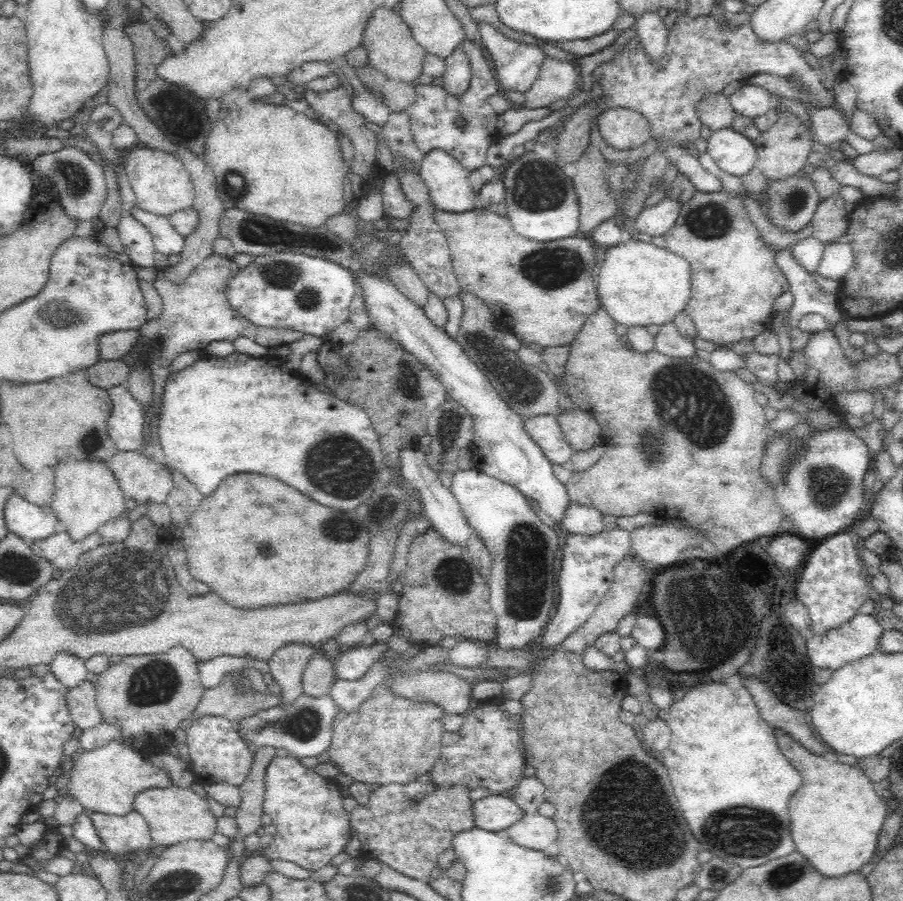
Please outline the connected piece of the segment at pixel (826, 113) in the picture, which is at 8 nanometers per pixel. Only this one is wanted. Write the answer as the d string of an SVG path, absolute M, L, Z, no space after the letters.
M810 108L807 110L810 122L816 131L816 141L825 146L836 146L842 141L856 146L854 138L858 136L851 130L844 114L834 108Z

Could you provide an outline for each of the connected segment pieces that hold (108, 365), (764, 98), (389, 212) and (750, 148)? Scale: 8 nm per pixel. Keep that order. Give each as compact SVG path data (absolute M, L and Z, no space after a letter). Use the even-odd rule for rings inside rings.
M123 359L99 360L85 368L87 380L92 386L109 389L127 382L130 366Z
M743 84L739 90L729 96L729 102L734 113L753 120L774 108L775 101L771 95L764 88Z
M389 172L383 179L382 187L383 213L392 218L410 219L414 208L400 188L398 176Z
M732 128L712 132L707 143L707 152L716 166L728 174L744 176L755 167L757 149L753 142Z

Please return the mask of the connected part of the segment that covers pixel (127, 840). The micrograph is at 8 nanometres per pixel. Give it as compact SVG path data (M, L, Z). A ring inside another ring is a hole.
M132 810L124 816L93 812L89 817L109 855L154 848L150 827L139 812Z

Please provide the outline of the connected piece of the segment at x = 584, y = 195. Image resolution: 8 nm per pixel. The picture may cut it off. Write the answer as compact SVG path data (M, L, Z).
M593 148L593 151L584 151L581 157L573 162L576 167L573 183L579 198L579 228L577 231L579 236L588 236L588 233L592 233L598 224L613 218L617 211L617 200L610 195L606 179L604 179L606 159L597 148Z

